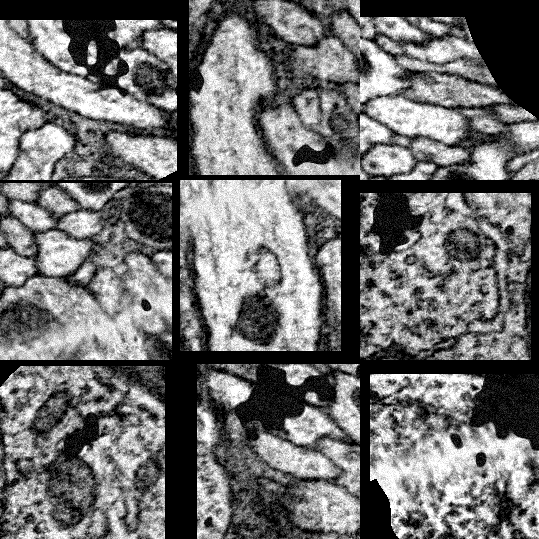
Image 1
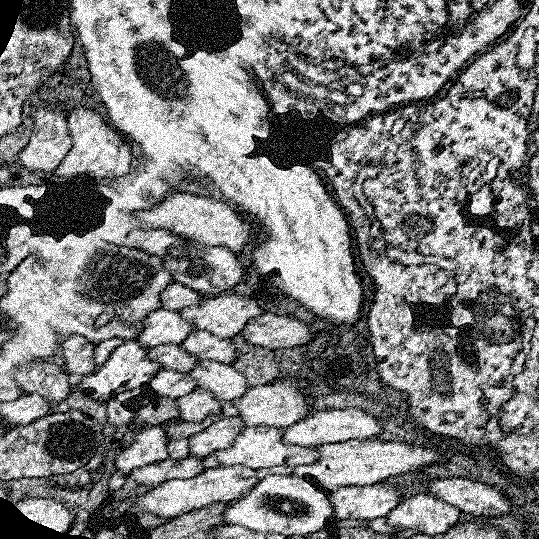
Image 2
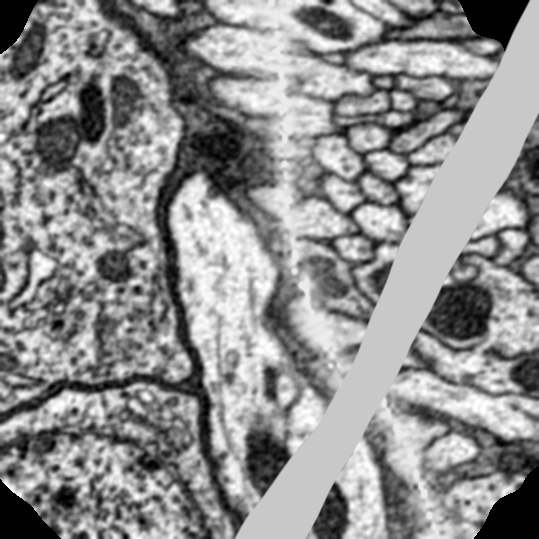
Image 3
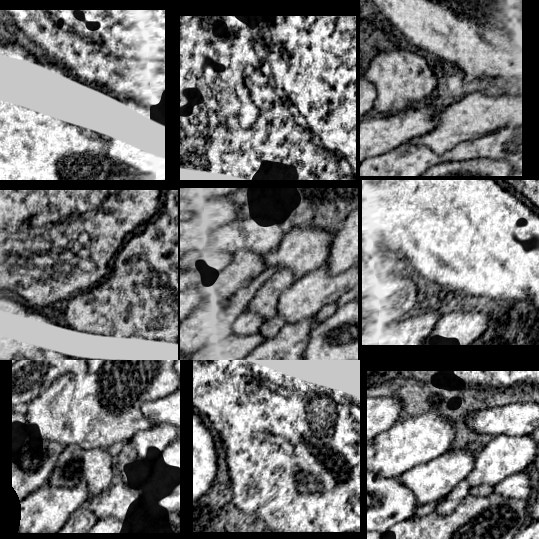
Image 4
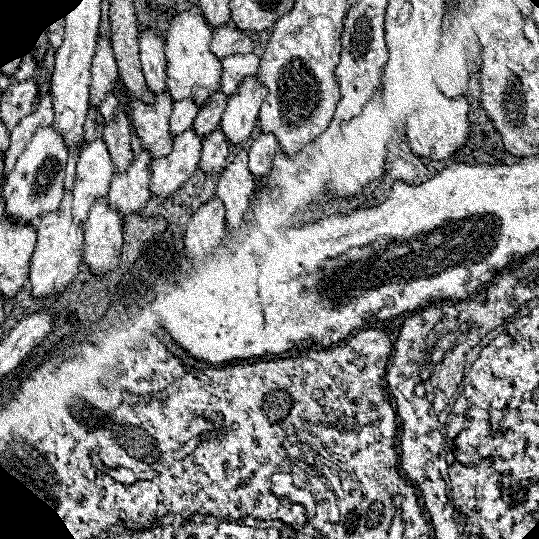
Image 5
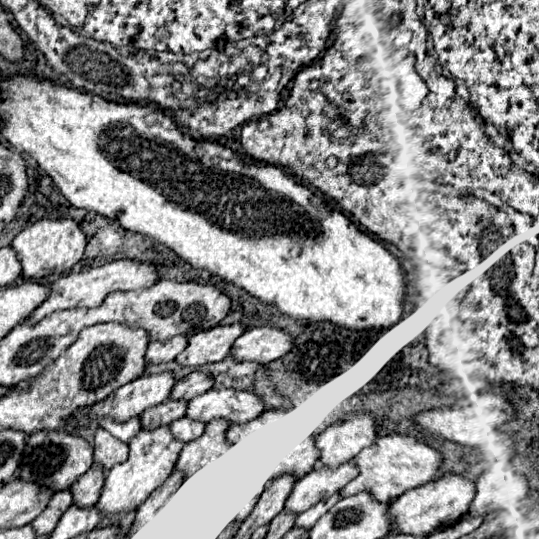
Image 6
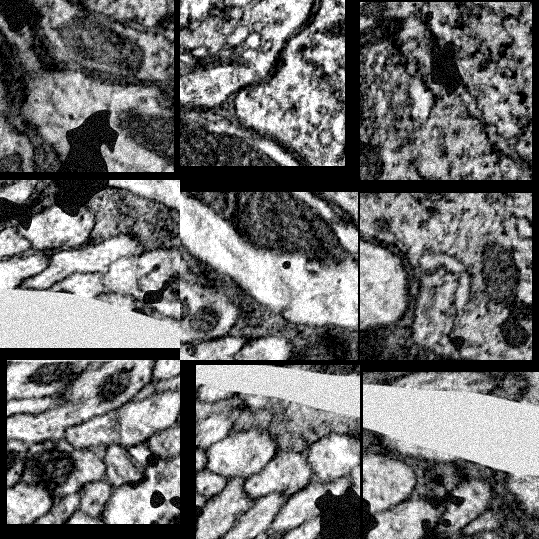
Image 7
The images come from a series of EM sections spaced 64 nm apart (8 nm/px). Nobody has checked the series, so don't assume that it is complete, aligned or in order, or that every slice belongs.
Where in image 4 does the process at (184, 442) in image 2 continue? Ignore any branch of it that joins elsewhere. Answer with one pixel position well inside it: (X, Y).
(250, 322)

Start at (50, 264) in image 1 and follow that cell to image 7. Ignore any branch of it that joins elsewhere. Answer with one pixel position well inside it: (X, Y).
(135, 509)

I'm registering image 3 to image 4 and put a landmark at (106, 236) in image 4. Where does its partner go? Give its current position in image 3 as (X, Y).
(108, 405)

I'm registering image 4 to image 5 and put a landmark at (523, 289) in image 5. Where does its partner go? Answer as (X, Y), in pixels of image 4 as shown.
(113, 73)

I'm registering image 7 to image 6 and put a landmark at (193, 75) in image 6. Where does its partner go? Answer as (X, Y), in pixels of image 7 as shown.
(188, 49)

